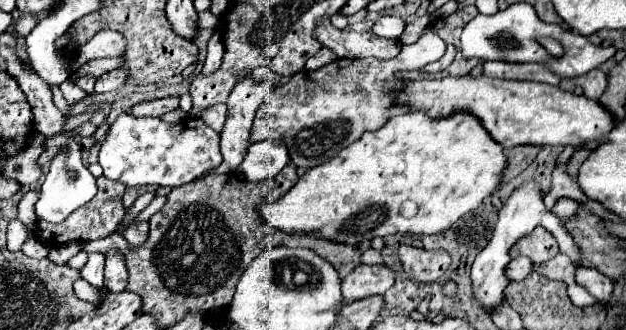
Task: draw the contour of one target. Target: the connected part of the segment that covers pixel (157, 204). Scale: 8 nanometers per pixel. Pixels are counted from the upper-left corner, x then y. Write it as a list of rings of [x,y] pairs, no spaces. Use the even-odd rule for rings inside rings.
[[[156,196],[154,200],[137,216],[137,218],[129,225],[119,229],[122,234],[128,227],[141,221],[148,221],[152,215],[161,210],[165,205],[167,198],[165,196]]]

